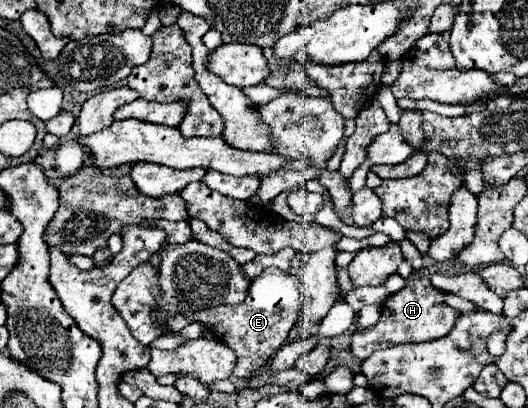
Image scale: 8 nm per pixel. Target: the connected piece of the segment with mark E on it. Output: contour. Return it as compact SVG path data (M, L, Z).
M269 267L255 281L251 281L249 295L239 305L217 305L195 313L169 313L167 323L169 329L181 331L191 321L201 321L209 331L217 333L223 343L227 343L237 355L237 367L233 371L235 377L247 379L257 369L265 367L267 361L279 351L279 347L287 341L289 331L295 327L299 317L299 289L295 281L287 279L287 273Z

